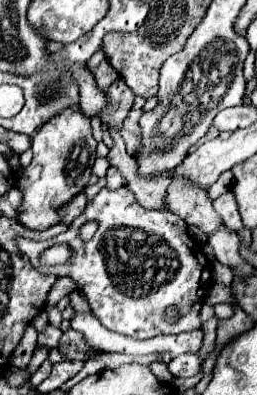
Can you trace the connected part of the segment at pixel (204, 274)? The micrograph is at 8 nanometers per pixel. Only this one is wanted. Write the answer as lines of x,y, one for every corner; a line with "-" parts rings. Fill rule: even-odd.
128,187
110,191
102,189
92,203
86,205
86,211
71,223
68,231
56,236
56,239
48,241
30,241
30,239
18,239
20,251
26,253
32,261
32,265
40,271
40,255
54,243
65,243
72,251
72,261
56,267
48,267
50,273
56,273
58,277
72,277
80,285
82,295
88,299
94,315
100,319
100,323
116,333
134,337
134,339
150,339
156,335
176,335
180,333
180,325
170,325
164,321
164,311
170,305
176,305
180,309
180,317
186,319
186,331
200,329
200,309
204,303
204,297
210,291
210,281
212,281
212,269
210,261
204,255
204,251
190,239
188,235
188,225
182,223
182,219
170,211
148,211
138,205
134,193
-
86,221
96,221
98,231
90,241
84,243
79,237
79,229

